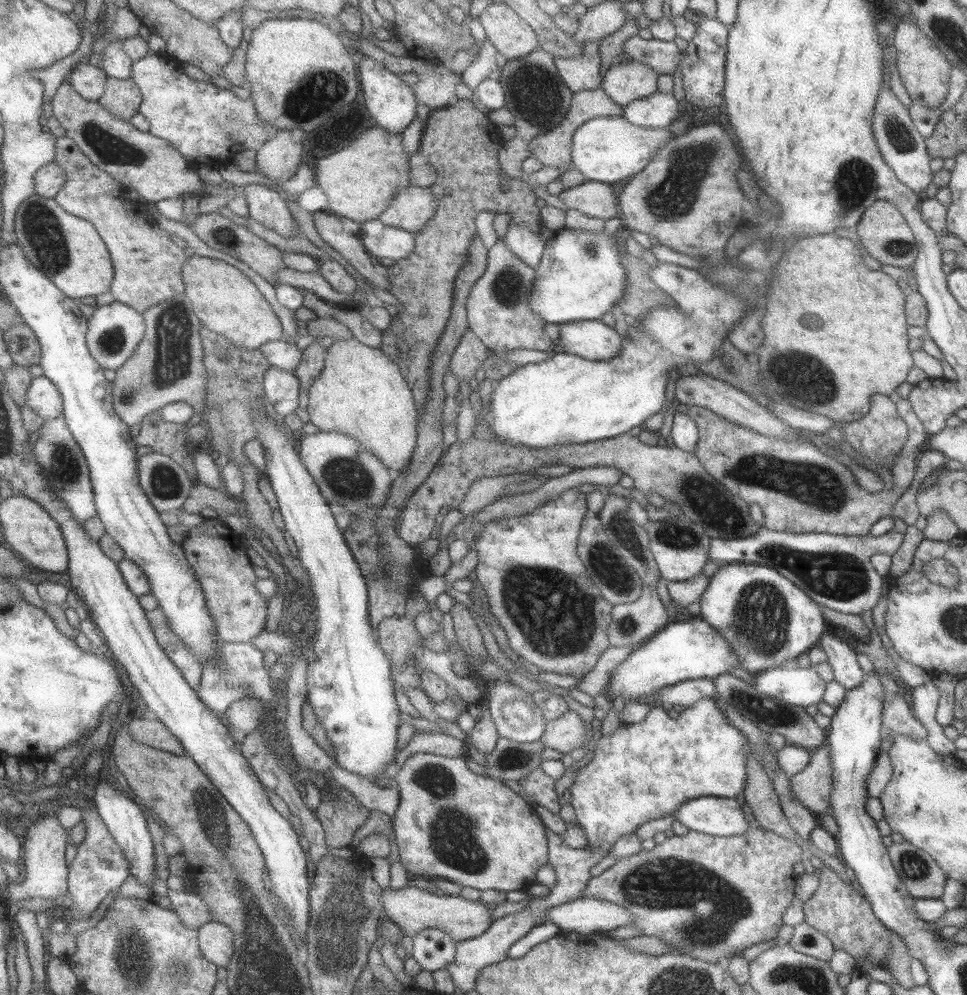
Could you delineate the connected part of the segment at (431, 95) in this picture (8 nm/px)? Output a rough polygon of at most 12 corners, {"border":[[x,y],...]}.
{"border":[[415,60],[411,85],[417,104],[431,112],[458,99],[460,74]]}

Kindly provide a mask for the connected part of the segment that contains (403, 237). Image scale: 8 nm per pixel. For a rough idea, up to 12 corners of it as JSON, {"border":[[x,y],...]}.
{"border":[[383,225],[379,236],[363,234],[368,254],[401,261],[414,233]]}

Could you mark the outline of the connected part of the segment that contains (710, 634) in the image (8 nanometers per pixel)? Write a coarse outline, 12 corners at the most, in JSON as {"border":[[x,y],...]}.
{"border":[[701,617],[671,620],[615,667],[604,695],[640,700],[740,662]]}

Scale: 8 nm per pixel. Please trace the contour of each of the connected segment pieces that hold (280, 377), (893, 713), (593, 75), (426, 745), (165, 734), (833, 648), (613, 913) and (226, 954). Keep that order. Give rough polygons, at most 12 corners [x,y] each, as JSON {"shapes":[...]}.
{"shapes":[[[273,367],[267,398],[279,416],[293,414],[302,386],[292,372]],[[885,691],[882,726],[892,734],[925,738],[926,726],[903,696]],[[598,42],[583,44],[577,58],[554,57],[571,91],[597,89]],[[414,733],[395,753],[394,770],[414,752],[457,758],[467,754],[461,740],[445,733]],[[135,718],[131,732],[144,745],[190,756],[158,718]],[[826,627],[817,646],[823,649],[833,679],[843,688],[864,677],[856,651]],[[577,897],[549,907],[545,921],[560,932],[613,931],[633,923],[626,908]],[[221,922],[199,928],[203,954],[228,968],[235,934]]]}

